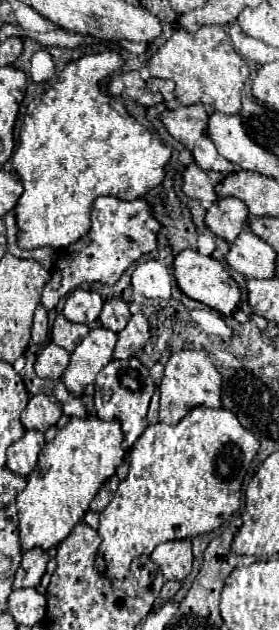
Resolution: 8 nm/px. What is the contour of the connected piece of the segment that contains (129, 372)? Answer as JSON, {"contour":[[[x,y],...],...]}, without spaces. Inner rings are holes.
{"contour":[[[112,359],[96,377],[94,383],[94,407],[96,415],[100,419],[120,419],[122,431],[124,431],[124,449],[130,449],[134,441],[140,437],[140,433],[148,427],[146,411],[150,397],[154,393],[154,381],[148,375],[148,369],[134,359]]]}

